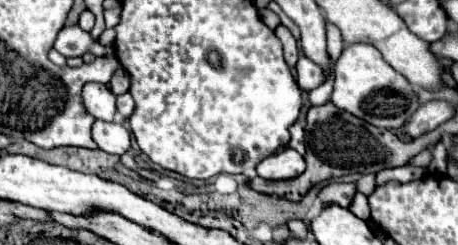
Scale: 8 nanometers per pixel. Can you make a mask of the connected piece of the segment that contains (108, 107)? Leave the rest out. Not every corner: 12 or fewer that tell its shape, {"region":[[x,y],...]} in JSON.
{"region":[[107,85],[83,87],[85,109],[101,121],[115,121],[115,95]]}

